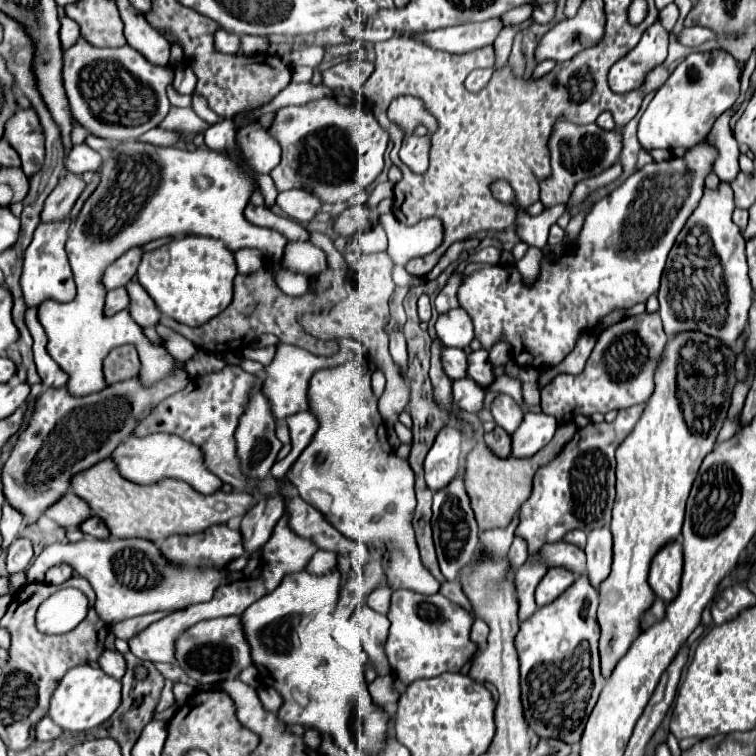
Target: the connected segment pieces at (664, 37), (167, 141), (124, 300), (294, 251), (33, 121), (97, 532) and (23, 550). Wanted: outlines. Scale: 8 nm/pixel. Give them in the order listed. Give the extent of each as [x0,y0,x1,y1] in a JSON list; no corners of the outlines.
[[609,21,669,93],[137,127,179,145],[105,287,129,317],[283,243,327,277],[3,109,43,175],[79,515,109,539],[7,537,33,573]]

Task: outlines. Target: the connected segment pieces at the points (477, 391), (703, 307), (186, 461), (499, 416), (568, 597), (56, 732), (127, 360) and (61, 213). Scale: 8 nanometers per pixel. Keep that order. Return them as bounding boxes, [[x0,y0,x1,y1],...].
[[453,377,483,413],[659,181,751,347],[111,433,223,495],[491,395,525,433],[515,577,603,745],[35,717,63,741],[103,345,137,383],[41,173,85,223]]

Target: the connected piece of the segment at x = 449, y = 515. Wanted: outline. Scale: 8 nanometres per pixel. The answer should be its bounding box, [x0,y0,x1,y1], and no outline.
[433,473,479,581]

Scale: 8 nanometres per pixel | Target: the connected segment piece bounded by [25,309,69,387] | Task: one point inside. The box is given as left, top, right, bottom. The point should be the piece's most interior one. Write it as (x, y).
(52, 375)

